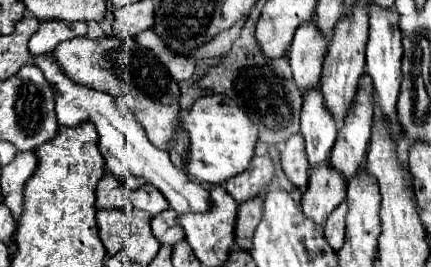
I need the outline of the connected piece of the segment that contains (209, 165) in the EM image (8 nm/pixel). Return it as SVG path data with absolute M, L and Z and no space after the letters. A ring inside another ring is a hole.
M215 94L199 98L193 104L191 112L187 116L181 116L181 126L189 132L191 138L189 158L187 158L189 178L205 186L217 186L225 184L229 178L247 170L259 134L257 126L249 120L245 110L239 104L235 104L229 96Z

